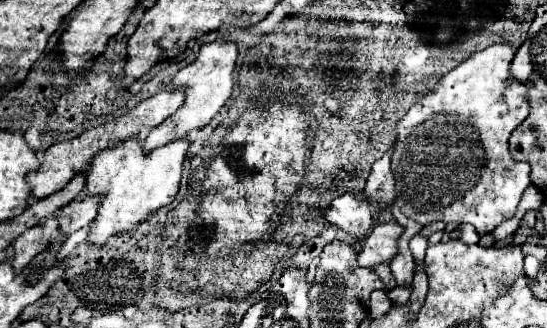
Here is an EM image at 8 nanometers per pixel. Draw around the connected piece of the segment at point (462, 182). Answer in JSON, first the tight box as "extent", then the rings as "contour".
{"extent":[391,44,531,236],"contour":[[[507,44],[487,46],[485,50],[473,54],[455,70],[445,74],[437,86],[425,94],[397,124],[391,170],[395,174],[395,204],[407,218],[423,226],[435,220],[467,222],[473,224],[483,236],[493,232],[503,220],[515,216],[521,194],[531,184],[531,168],[527,162],[515,162],[509,154],[511,133],[529,116],[527,86],[517,82],[509,72],[513,56],[515,50]]]}

